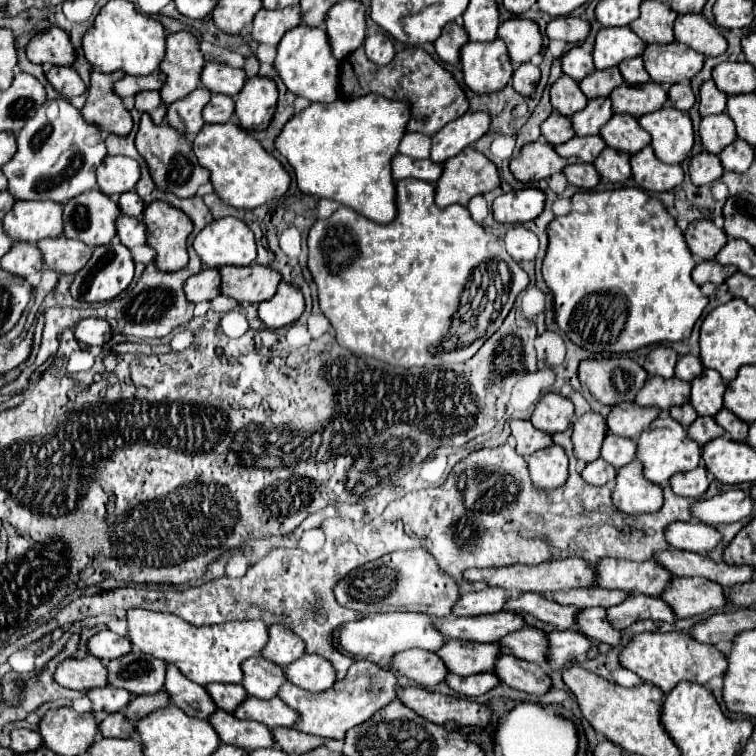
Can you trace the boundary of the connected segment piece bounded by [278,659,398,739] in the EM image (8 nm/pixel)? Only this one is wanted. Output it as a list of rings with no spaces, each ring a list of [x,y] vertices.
[[[356,661],[344,681],[336,681],[334,687],[322,691],[322,693],[310,693],[302,691],[300,687],[294,687],[292,683],[284,683],[278,689],[278,697],[292,707],[300,717],[294,723],[292,729],[308,733],[308,735],[318,735],[324,739],[344,739],[344,733],[370,719],[374,711],[380,711],[386,703],[396,699],[396,675],[390,671],[390,667],[378,667],[376,663],[370,661]]]

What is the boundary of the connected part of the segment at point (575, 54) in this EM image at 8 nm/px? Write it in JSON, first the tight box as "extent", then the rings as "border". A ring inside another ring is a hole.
{"extent":[562,47,594,81],"border":[[[572,47],[570,51],[564,53],[562,57],[562,71],[572,77],[574,81],[580,81],[582,77],[586,77],[588,73],[594,71],[594,63],[592,63],[592,55],[586,53],[582,47]]]}

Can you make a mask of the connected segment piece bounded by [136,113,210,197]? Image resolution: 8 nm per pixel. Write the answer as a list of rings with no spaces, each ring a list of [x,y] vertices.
[[[142,113],[140,129],[136,135],[136,147],[138,153],[142,153],[142,157],[146,159],[156,187],[162,191],[170,191],[178,197],[194,197],[198,187],[210,181],[210,171],[198,163],[188,137],[172,129],[170,125],[154,125],[148,113]]]

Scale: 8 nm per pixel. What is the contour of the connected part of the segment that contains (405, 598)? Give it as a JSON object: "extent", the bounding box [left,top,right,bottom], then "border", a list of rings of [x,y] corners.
{"extent":[334,549,458,617],"border":[[[412,549],[412,551],[396,551],[388,553],[376,561],[370,561],[354,571],[350,571],[344,579],[340,579],[334,587],[334,597],[342,607],[348,607],[356,613],[386,613],[386,611],[414,611],[436,617],[448,617],[450,607],[458,601],[458,585],[454,579],[444,575],[438,569],[438,563],[428,551]]]}

